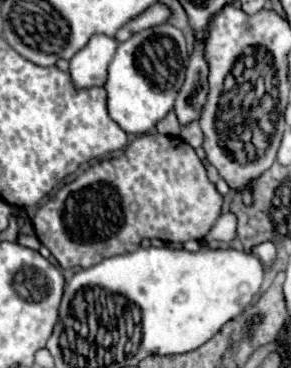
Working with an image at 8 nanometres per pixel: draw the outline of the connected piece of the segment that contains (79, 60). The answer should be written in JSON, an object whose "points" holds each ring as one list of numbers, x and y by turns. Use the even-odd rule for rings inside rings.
{"points":[[97,34,89,44,69,60,69,76,75,88,103,86,107,68,115,56,117,40]]}

